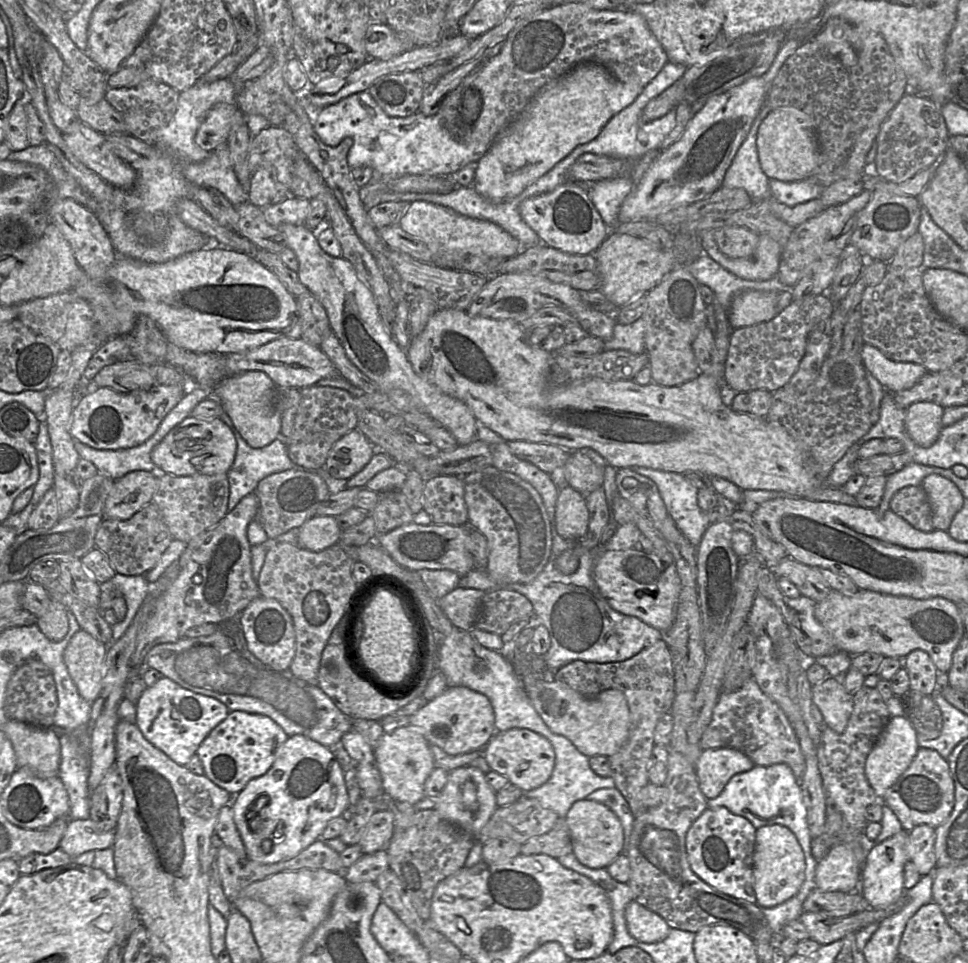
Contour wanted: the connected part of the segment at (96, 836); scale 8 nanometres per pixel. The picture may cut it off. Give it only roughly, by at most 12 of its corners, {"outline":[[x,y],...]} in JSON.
{"outline":[[69,820],[59,848],[75,858],[112,848],[114,830]]}

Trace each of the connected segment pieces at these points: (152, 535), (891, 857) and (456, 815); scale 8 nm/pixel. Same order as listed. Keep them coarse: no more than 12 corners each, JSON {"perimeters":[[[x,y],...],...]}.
{"perimeters":[[[150,503],[103,520],[95,545],[118,574],[145,575],[173,540]],[[907,831],[869,851],[859,892],[886,909],[903,899]],[[479,768],[449,772],[434,809],[475,837],[497,808]]]}

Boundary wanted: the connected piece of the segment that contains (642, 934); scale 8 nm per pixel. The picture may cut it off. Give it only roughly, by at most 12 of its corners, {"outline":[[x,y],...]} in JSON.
{"outline":[[635,900],[627,905],[629,933],[657,943],[669,935],[666,921]]}

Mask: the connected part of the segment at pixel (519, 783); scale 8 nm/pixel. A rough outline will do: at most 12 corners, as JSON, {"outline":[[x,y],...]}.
{"outline":[[524,728],[495,732],[483,749],[491,771],[523,792],[545,784],[551,743]]}

